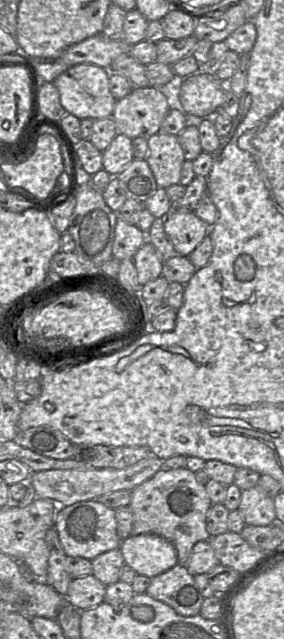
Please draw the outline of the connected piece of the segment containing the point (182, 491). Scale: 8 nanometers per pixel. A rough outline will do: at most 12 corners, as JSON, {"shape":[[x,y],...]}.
{"shape":[[193,471],[132,490],[131,535],[170,541],[187,568],[212,501]]}

